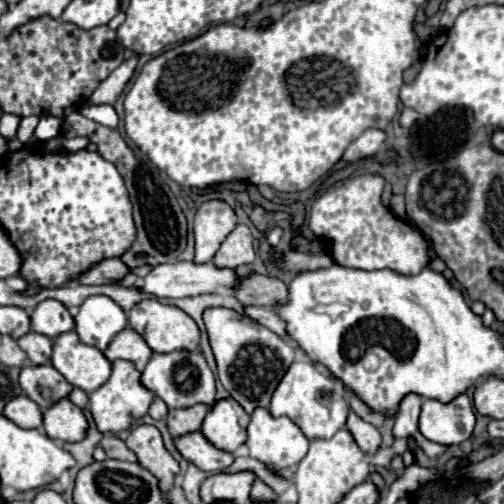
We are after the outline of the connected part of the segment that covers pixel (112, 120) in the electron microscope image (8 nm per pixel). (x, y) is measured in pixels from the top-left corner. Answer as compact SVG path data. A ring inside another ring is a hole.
M104 104L104 106L82 106L80 112L86 118L90 118L90 120L94 120L98 124L104 124L104 126L110 126L110 128L116 128L118 126L118 114L108 104Z

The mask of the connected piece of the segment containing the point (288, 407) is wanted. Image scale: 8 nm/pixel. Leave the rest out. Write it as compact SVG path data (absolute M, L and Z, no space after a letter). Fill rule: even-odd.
M300 358L292 362L288 372L280 380L278 388L272 394L268 410L272 416L288 416L304 432L304 436L308 436L308 440L314 440L332 438L340 428L344 428L350 408L342 384L336 382L336 378L332 378L330 374L322 372L314 362Z

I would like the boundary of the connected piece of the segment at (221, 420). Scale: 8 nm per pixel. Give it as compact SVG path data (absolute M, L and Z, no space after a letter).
M234 398L218 400L204 418L202 434L206 440L224 452L236 452L246 442L246 426L250 416Z

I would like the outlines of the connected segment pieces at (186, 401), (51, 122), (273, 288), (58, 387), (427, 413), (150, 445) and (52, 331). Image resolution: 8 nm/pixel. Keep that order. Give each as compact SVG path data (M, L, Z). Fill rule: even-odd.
M188 350L168 352L168 354L152 352L142 372L142 384L148 390L152 390L156 396L160 396L168 408L188 408L200 402L214 404L214 394L216 394L214 374L200 352L188 352Z
M42 116L40 124L36 126L34 136L40 142L48 142L48 140L52 140L52 138L56 138L60 134L60 126L62 126L60 118L56 118L56 116Z
M252 274L242 280L238 290L234 290L234 296L244 306L268 306L274 308L276 304L284 304L288 300L288 290L282 280Z
M52 364L24 366L20 372L20 386L24 394L32 398L42 410L52 406L60 398L66 398L72 390L72 384L68 384Z
M468 394L456 396L456 400L450 400L448 404L440 404L440 400L424 400L422 410L420 410L420 420L418 420L418 430L422 432L424 438L438 442L438 444L462 444L464 440L470 438L474 430L474 410Z
M148 424L136 426L130 432L126 446L138 456L138 464L158 478L158 486L162 492L168 492L174 486L174 478L180 468L172 454L164 448L158 428Z
M44 300L34 308L30 316L30 328L38 334L54 338L62 332L72 330L74 318L66 310L66 306L60 304L58 300Z

